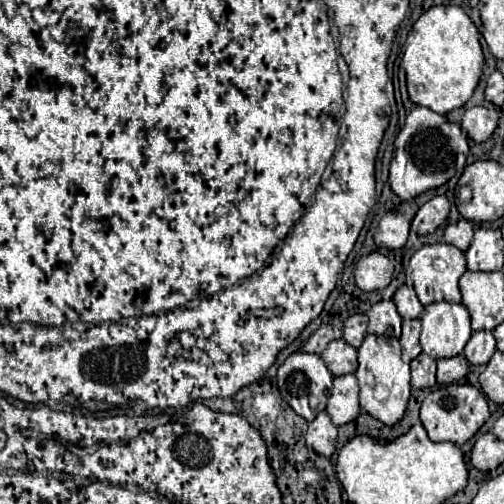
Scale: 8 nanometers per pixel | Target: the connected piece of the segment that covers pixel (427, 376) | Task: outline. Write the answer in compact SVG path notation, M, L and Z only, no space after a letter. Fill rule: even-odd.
M420 353L412 363L412 387L426 389L436 385L436 361L426 353Z

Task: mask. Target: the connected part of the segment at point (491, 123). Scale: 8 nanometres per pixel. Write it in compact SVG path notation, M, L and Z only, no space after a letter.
M486 105L466 109L466 113L462 117L462 129L476 143L486 141L494 133L496 125L498 125L498 113L496 113L496 109L486 107Z

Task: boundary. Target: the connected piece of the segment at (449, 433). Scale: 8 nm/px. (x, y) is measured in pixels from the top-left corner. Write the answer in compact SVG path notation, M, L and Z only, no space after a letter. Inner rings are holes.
M444 385L438 387L436 391L432 391L420 407L420 421L424 425L424 429L428 431L428 437L432 441L450 441L456 445L466 443L470 437L476 435L476 431L488 421L490 411L488 411L488 403L486 397L482 395L482 391L478 391L472 385Z

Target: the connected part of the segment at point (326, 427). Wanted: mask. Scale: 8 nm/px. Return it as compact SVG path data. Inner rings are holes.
M320 411L306 431L306 445L312 447L318 455L330 457L336 451L336 437L338 429L330 421L328 413Z

